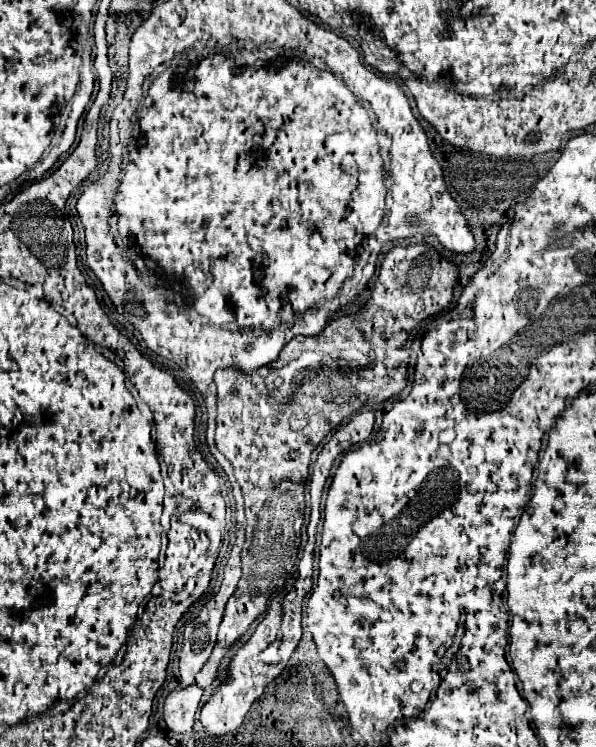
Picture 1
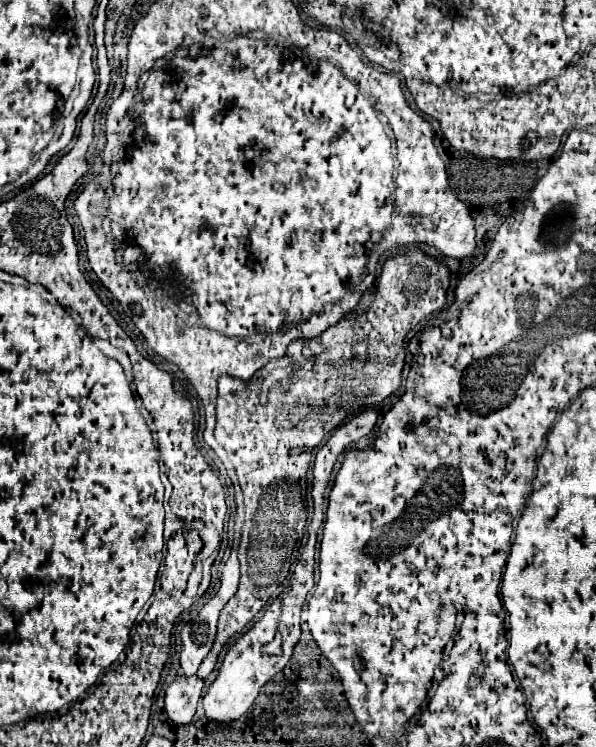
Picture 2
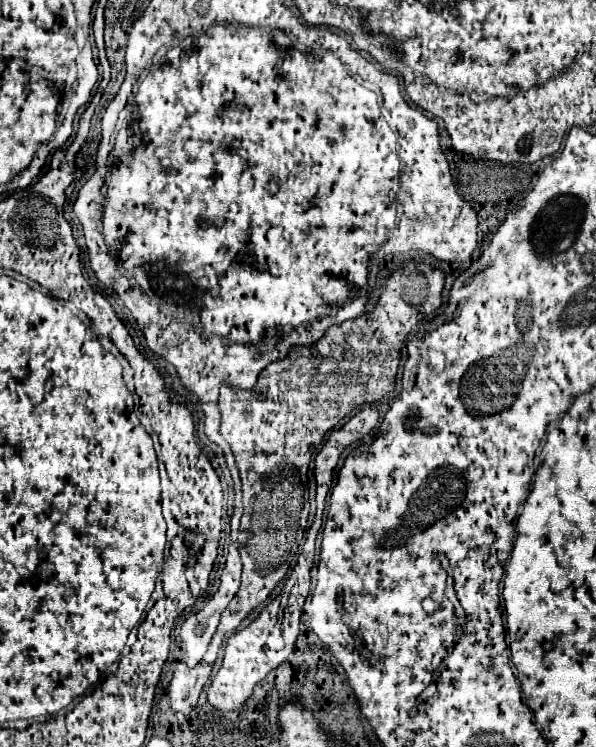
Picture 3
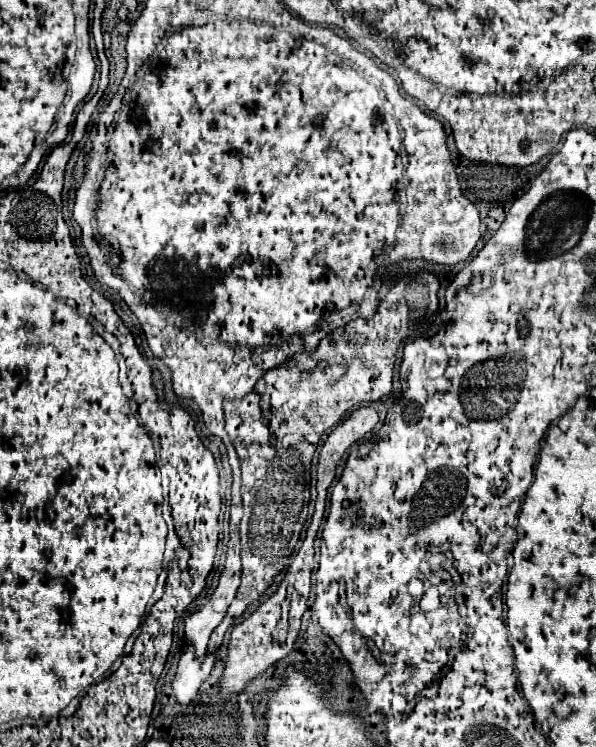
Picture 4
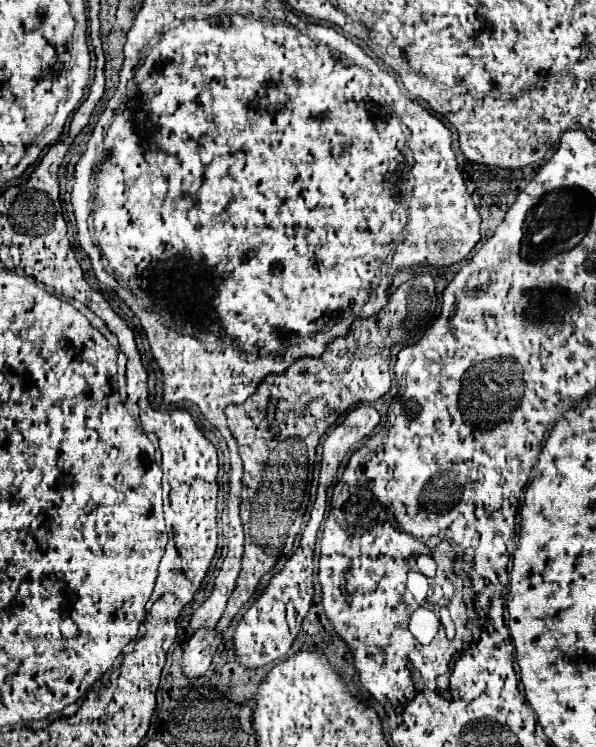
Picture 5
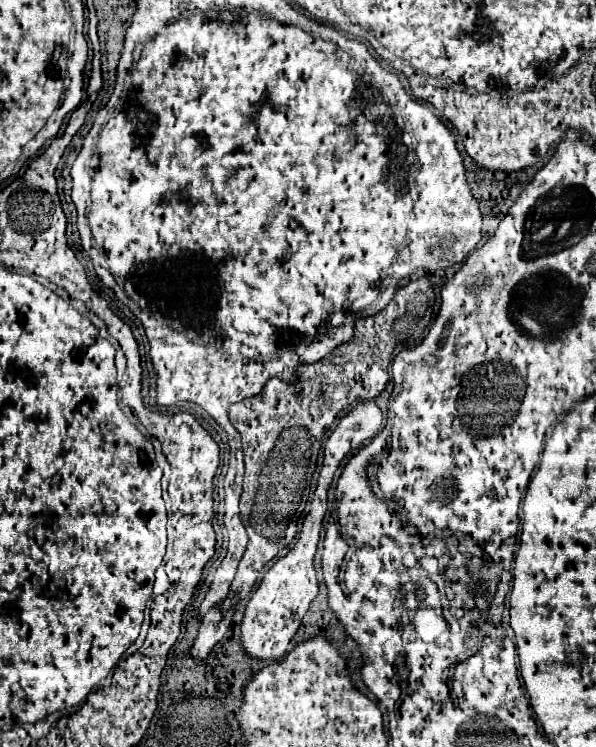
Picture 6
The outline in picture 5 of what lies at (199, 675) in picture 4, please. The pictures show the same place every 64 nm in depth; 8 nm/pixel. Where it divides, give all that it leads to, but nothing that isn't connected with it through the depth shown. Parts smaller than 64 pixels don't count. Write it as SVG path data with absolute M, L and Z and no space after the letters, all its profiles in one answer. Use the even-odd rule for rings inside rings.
M200 630L188 640L188 646L182 654L182 674L188 678L190 684L194 684L194 680L206 674L220 642L222 636L218 636L214 630L212 632Z

